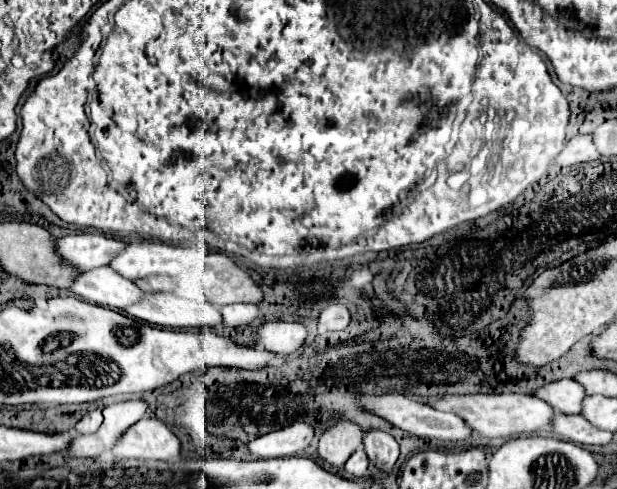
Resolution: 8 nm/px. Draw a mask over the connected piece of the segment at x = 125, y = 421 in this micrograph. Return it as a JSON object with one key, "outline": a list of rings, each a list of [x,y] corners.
{"outline":[[[121,401],[121,403],[107,405],[103,409],[105,421],[95,435],[101,441],[105,441],[107,449],[111,449],[111,445],[117,441],[117,435],[121,431],[127,431],[127,427],[131,427],[135,421],[139,421],[145,413],[147,413],[145,401]]]}

